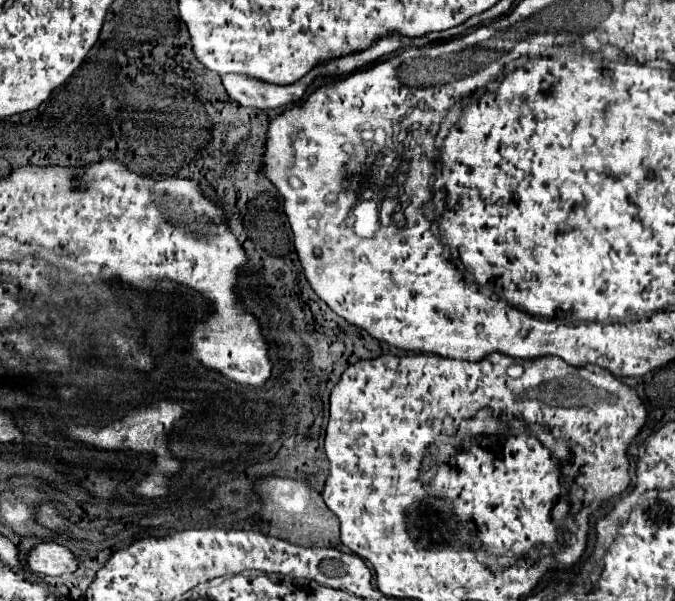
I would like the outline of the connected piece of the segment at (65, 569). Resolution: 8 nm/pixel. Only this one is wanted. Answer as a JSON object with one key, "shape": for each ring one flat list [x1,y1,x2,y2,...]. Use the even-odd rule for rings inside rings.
{"shape":[[44,542,30,550,28,566,32,572,40,572,46,576,64,576,78,570,78,558,68,548,56,542]]}

